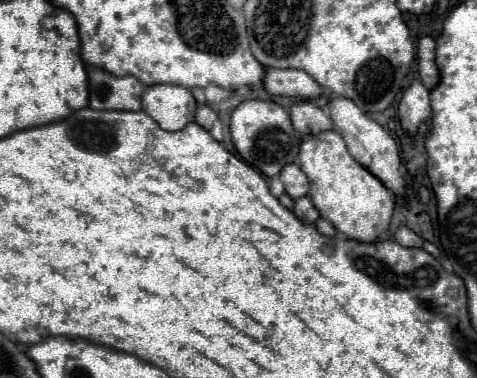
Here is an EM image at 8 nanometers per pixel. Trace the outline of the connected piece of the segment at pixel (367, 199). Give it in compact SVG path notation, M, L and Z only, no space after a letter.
M323 131L319 135L303 137L299 167L305 171L311 183L309 197L319 215L327 219L337 231L341 231L347 239L375 243L379 239L379 233L389 229L395 209L395 197L377 177L373 177L349 155L343 137L337 131Z

